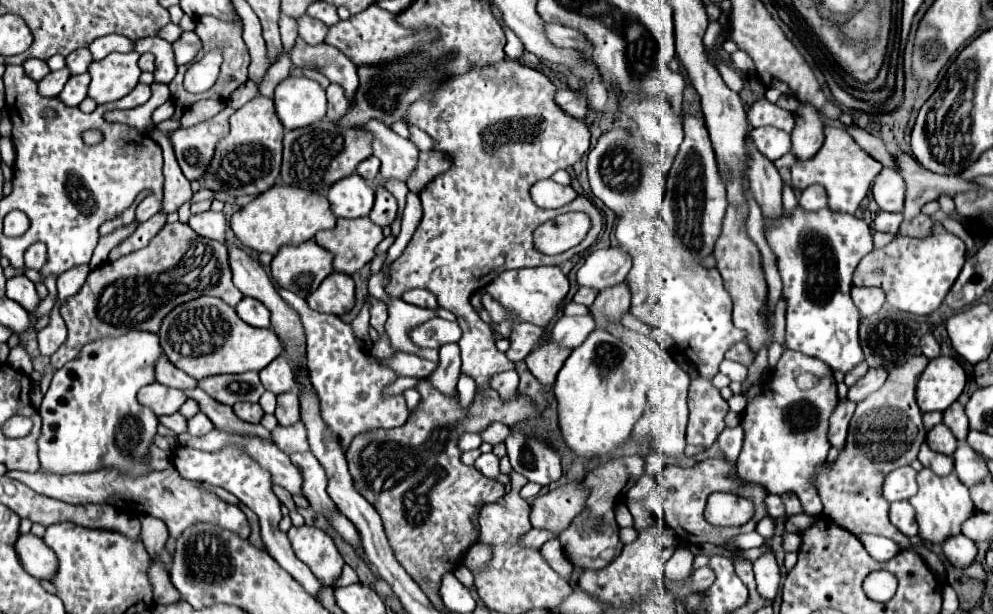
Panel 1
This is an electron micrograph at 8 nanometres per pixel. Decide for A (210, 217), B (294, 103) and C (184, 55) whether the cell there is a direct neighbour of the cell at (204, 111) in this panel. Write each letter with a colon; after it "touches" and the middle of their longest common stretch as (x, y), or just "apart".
A: apart
B: apart
C: apart

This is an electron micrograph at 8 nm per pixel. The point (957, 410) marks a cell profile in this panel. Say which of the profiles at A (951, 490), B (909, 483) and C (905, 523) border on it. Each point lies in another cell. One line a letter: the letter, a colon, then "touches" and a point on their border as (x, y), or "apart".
A: apart
B: apart
C: apart

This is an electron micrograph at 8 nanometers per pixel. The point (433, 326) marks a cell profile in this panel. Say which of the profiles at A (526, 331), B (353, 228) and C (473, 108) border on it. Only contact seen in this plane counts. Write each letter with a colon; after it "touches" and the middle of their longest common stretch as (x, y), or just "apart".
A: apart
B: apart
C: touches (459, 329)

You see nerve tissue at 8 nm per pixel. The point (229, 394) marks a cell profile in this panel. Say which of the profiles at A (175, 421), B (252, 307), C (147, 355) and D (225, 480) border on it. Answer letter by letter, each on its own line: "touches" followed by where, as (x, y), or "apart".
A: apart
B: apart
C: apart
D: apart

